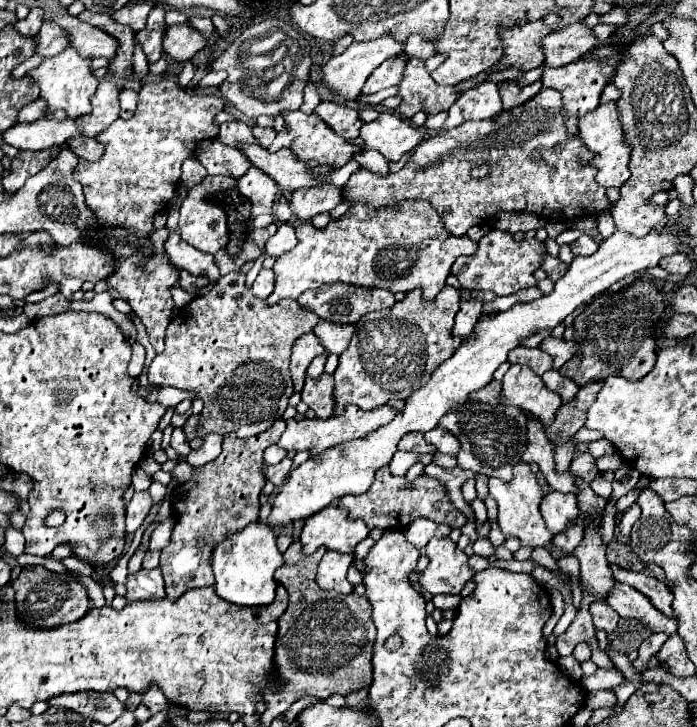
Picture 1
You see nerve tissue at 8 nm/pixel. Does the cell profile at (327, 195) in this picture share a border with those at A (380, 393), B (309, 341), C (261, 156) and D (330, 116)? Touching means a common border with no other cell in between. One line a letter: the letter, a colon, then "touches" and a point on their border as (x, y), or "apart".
A: apart
B: apart
C: touches (308, 187)
D: apart

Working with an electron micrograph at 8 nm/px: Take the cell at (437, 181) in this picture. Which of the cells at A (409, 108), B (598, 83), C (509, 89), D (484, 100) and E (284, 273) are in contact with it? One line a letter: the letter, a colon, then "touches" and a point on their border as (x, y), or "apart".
A: apart
B: touches (563, 108)
C: touches (526, 100)
D: touches (471, 119)
E: touches (414, 199)

